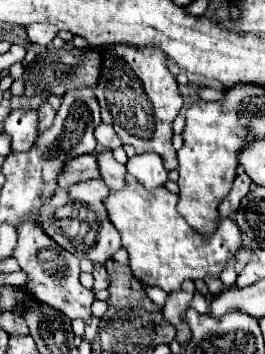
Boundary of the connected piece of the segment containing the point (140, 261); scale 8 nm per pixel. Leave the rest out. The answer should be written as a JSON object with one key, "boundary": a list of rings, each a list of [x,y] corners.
{"boundary":[[[130,174],[126,180],[126,188],[118,192],[110,192],[110,196],[106,198],[106,210],[110,210],[110,220],[114,222],[114,226],[122,236],[122,248],[126,248],[126,252],[130,254],[130,270],[134,278],[140,280],[144,286],[158,286],[166,294],[176,292],[184,280],[198,280],[206,276],[218,278],[220,272],[226,268],[228,260],[232,256],[238,256],[238,252],[242,250],[242,232],[230,218],[222,218],[218,222],[216,232],[210,238],[206,238],[198,234],[194,228],[190,228],[188,222],[176,212],[176,202],[178,196],[168,192],[168,188],[160,186],[158,190],[152,192],[144,190],[142,184],[134,180]]]}

